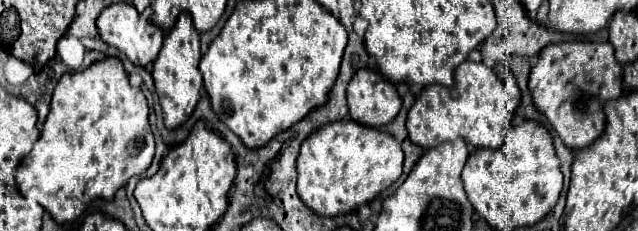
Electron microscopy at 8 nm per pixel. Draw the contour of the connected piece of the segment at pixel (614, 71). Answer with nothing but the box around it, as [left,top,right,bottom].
[528,43,622,151]

